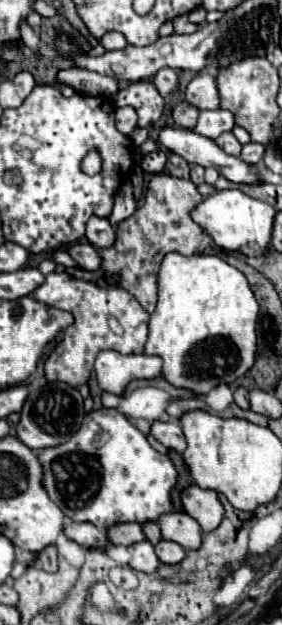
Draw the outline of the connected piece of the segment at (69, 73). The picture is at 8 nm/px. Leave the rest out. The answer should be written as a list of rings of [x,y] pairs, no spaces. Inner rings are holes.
[[[79,67],[57,71],[57,81],[61,85],[73,87],[77,93],[85,93],[85,95],[91,95],[91,97],[97,97],[97,95],[111,97],[119,89],[117,81],[113,77],[99,75],[99,73],[93,73],[93,71],[85,71],[85,69],[79,69]]]

